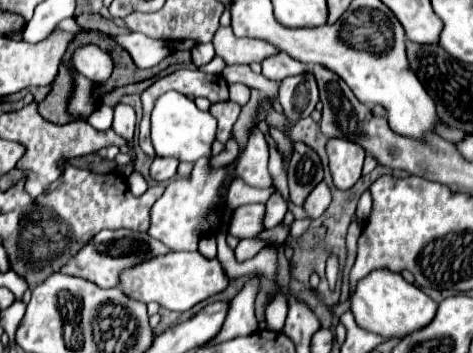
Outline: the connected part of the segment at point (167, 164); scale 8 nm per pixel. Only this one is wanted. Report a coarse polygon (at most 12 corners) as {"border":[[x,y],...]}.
{"border":[[155,157],[149,175],[155,181],[169,181],[179,161]]}

